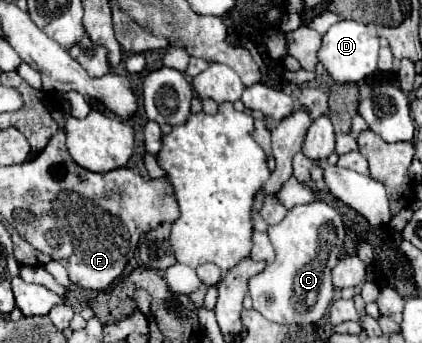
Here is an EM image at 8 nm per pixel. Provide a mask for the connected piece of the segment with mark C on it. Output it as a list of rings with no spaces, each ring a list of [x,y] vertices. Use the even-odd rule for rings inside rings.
[[[325,201],[295,205],[283,221],[267,231],[277,257],[259,275],[249,281],[253,309],[275,323],[317,323],[333,301],[331,269],[339,261],[339,251],[345,241],[341,215]]]

